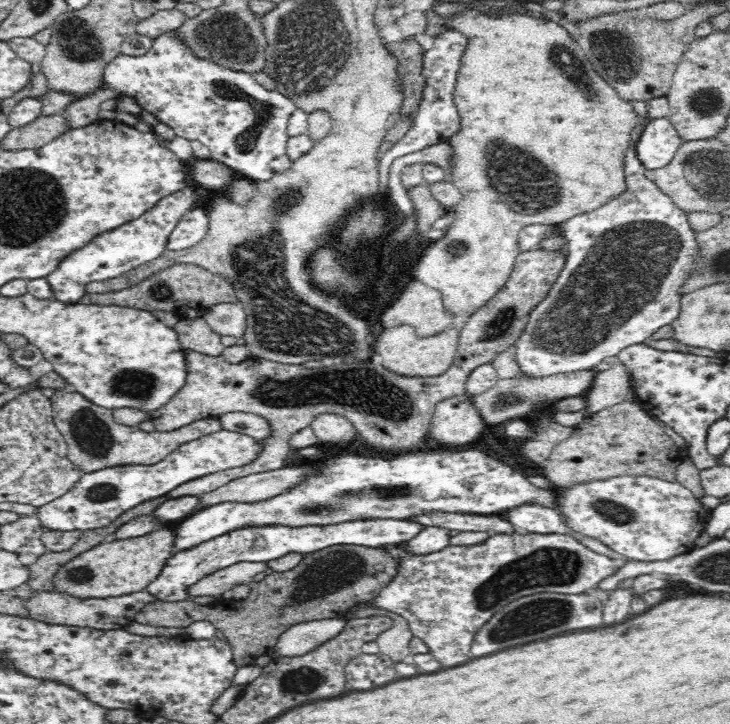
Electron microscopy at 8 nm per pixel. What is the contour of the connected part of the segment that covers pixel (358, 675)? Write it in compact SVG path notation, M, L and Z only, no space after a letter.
M359 654L345 666L345 690L372 690L396 680L395 662L386 654Z

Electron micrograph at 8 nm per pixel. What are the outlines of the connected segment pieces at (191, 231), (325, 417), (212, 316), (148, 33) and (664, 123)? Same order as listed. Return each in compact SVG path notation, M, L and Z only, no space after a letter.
M196 207L184 214L168 239L167 248L184 250L199 243L209 232L209 218L206 207Z
M319 413L311 427L322 444L337 447L349 445L357 433L355 426L345 416L334 413Z
M218 304L203 310L203 318L220 336L243 338L247 318L242 304Z
M178 9L157 10L154 16L137 21L135 33L154 40L160 38L162 34L176 31L177 28L184 25L188 18L189 16Z
M657 118L642 131L636 150L646 169L654 170L667 166L675 158L684 142L668 118Z

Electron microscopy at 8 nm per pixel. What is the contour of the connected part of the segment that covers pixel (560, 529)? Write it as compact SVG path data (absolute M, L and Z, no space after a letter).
M524 504L509 511L508 521L516 531L534 534L565 534L561 514L551 508Z

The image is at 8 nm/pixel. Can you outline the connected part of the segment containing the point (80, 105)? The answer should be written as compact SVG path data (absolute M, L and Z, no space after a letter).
M103 86L94 93L79 97L66 107L63 113L68 121L68 128L80 128L99 120L98 111L106 100L118 99L121 96L110 86Z

